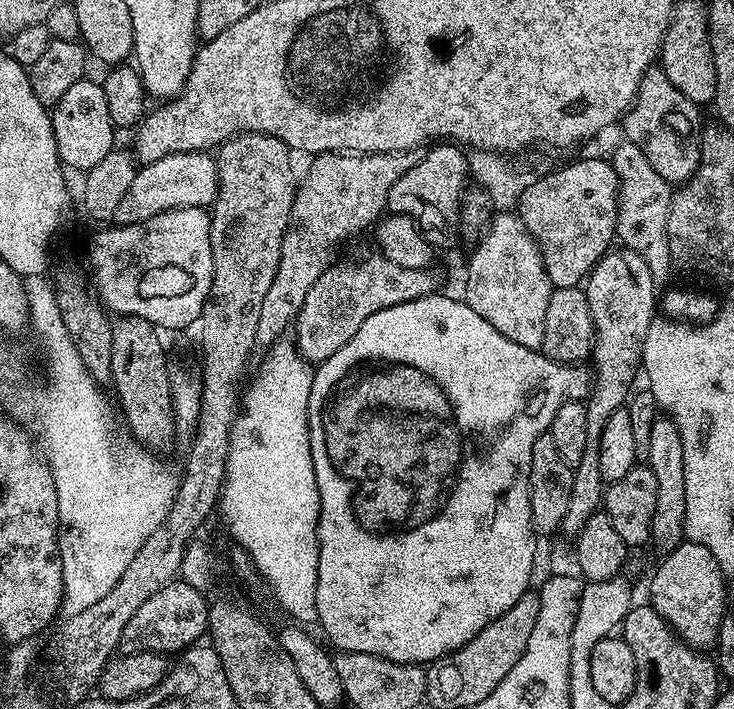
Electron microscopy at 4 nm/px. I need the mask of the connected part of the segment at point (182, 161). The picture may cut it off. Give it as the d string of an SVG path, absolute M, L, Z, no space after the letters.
M208 152L170 154L137 171L130 190L126 190L118 210L114 210L114 221L116 224L146 222L146 218L154 218L154 214L162 214L171 208L207 209L216 199L217 187L216 161Z

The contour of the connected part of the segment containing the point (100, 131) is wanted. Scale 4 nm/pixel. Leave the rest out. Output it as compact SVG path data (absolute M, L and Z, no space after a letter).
M85 78L74 82L62 98L51 109L52 129L54 130L54 142L58 146L60 163L65 169L77 168L80 174L89 172L106 154L110 154L117 143L117 129L110 118L110 106L106 106L106 94L103 83L96 84L91 78Z

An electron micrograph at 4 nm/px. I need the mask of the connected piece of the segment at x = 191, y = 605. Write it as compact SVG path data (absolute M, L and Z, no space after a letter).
M183 582L168 584L158 590L154 598L146 598L146 602L142 602L142 607L135 612L134 618L126 622L119 651L179 654L185 648L193 647L199 641L196 639L205 635L208 626L208 605L205 593L194 590L194 586Z

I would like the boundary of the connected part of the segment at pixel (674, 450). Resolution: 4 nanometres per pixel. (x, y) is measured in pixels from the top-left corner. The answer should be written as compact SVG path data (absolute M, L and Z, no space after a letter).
M657 418L650 426L650 454L646 466L658 481L658 502L654 502L651 543L656 543L660 554L673 552L685 543L684 519L686 518L686 474L682 466L682 440L673 420Z

